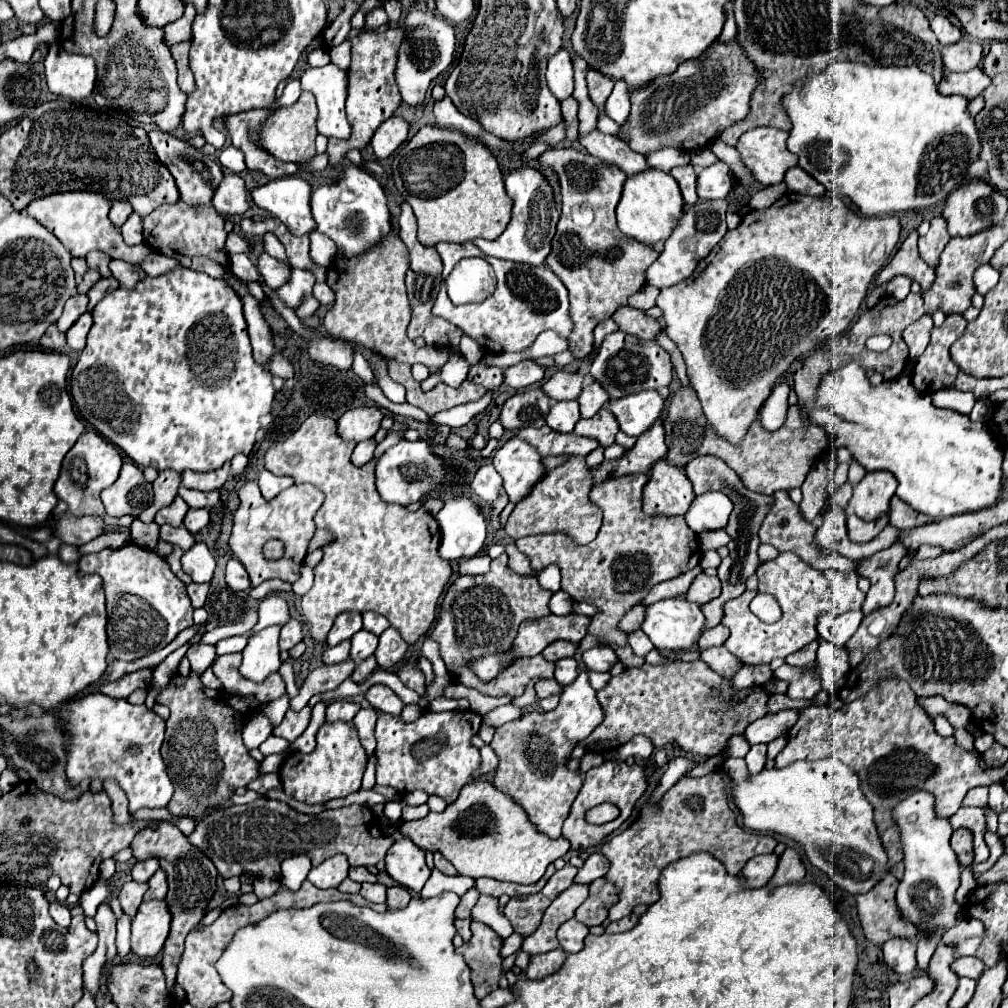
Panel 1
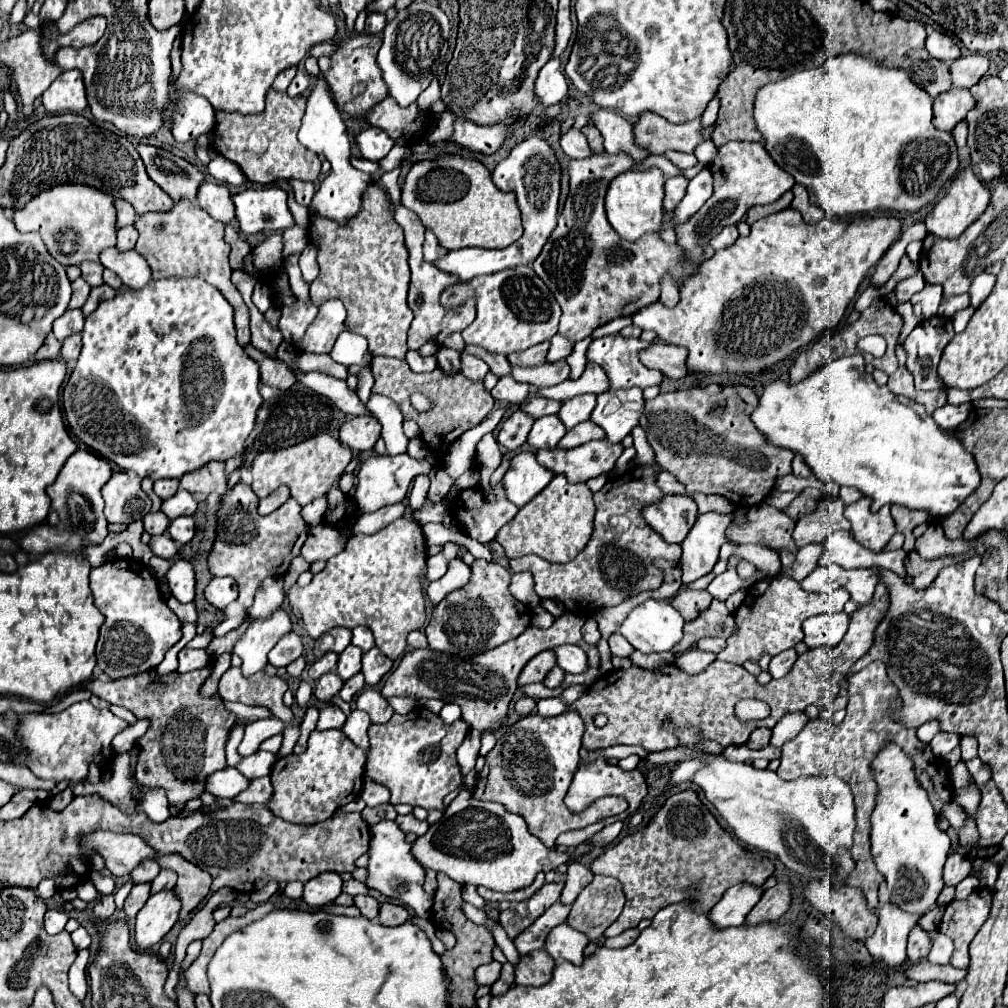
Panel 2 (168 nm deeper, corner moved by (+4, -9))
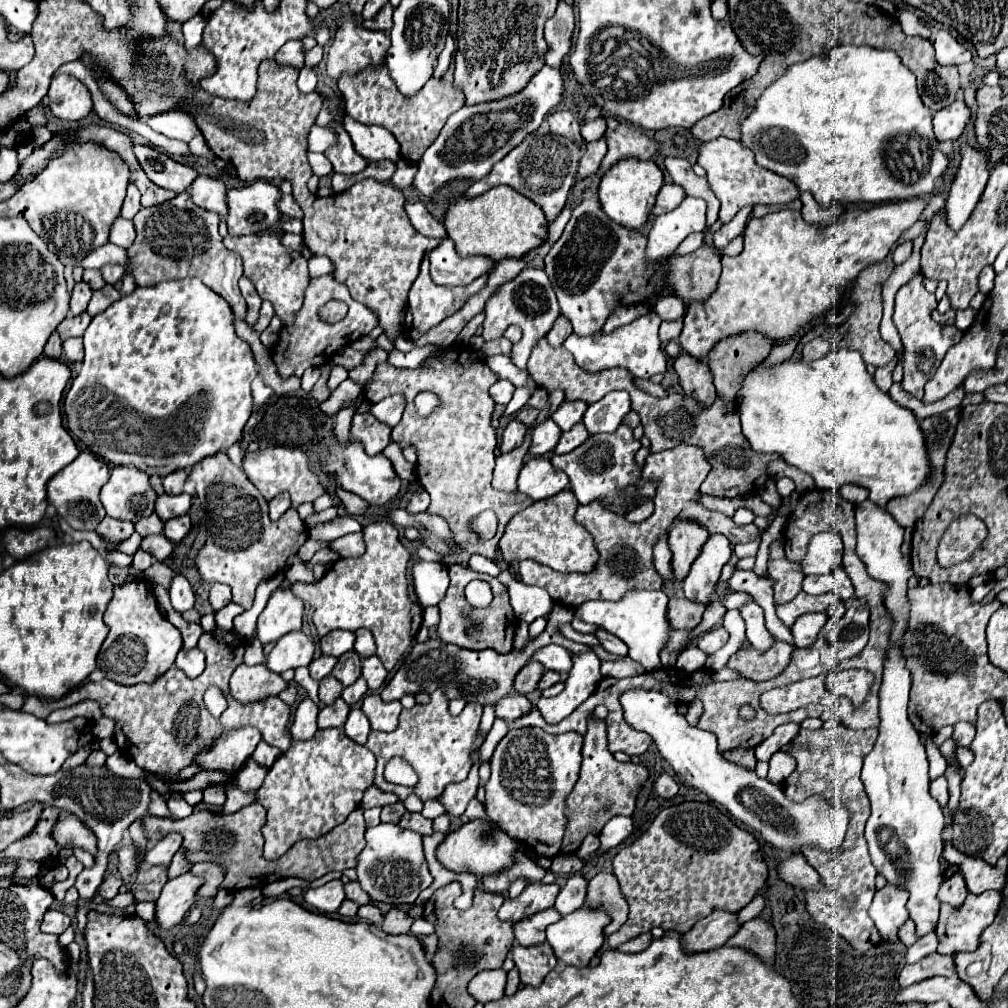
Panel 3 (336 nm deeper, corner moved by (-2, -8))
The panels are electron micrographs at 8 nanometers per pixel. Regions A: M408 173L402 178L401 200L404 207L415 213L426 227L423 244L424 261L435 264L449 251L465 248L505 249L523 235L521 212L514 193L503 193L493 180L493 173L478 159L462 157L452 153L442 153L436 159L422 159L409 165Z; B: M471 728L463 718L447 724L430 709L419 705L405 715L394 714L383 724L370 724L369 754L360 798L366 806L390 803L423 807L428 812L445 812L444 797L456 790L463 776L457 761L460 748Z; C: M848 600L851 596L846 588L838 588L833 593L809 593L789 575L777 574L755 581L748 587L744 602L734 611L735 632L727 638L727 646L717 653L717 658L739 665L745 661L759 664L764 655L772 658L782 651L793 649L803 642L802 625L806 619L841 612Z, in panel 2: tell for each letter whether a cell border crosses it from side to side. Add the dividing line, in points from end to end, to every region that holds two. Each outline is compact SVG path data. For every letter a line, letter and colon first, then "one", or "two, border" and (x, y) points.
A: two, border (427, 230), (436, 240), (448, 251)
B: two, border (365, 776), (367, 775), (374, 782), (382, 784), (388, 790), (390, 794), (389, 802)
C: one

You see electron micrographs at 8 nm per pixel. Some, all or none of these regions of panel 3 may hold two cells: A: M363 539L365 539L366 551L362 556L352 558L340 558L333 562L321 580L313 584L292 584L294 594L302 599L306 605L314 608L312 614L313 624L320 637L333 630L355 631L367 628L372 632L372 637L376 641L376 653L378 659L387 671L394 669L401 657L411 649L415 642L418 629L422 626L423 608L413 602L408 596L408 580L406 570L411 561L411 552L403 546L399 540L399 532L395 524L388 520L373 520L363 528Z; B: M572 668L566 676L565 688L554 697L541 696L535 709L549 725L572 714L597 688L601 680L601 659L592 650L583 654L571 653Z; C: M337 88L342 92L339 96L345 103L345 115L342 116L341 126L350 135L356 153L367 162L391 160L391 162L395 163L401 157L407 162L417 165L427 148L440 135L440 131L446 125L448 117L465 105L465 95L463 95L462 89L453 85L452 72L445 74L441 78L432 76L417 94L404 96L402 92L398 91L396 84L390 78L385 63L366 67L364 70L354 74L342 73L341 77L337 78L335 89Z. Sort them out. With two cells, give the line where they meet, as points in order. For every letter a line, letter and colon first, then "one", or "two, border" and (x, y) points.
A: one
B: one
C: two, border (345, 115), (349, 115), (364, 124), (377, 124), (385, 127), (397, 141), (401, 156)

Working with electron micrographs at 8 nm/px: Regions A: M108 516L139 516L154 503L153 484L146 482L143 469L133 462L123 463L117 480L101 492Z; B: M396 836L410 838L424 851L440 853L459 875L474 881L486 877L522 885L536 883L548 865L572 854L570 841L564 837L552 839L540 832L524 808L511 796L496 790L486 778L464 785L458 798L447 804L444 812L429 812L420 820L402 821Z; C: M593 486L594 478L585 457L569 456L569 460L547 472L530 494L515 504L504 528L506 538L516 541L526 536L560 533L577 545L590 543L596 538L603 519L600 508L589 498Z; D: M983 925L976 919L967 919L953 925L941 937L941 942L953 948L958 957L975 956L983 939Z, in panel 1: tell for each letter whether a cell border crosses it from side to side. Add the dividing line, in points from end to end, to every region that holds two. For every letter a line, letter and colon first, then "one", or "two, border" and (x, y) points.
A: one
B: one
C: one
D: one

